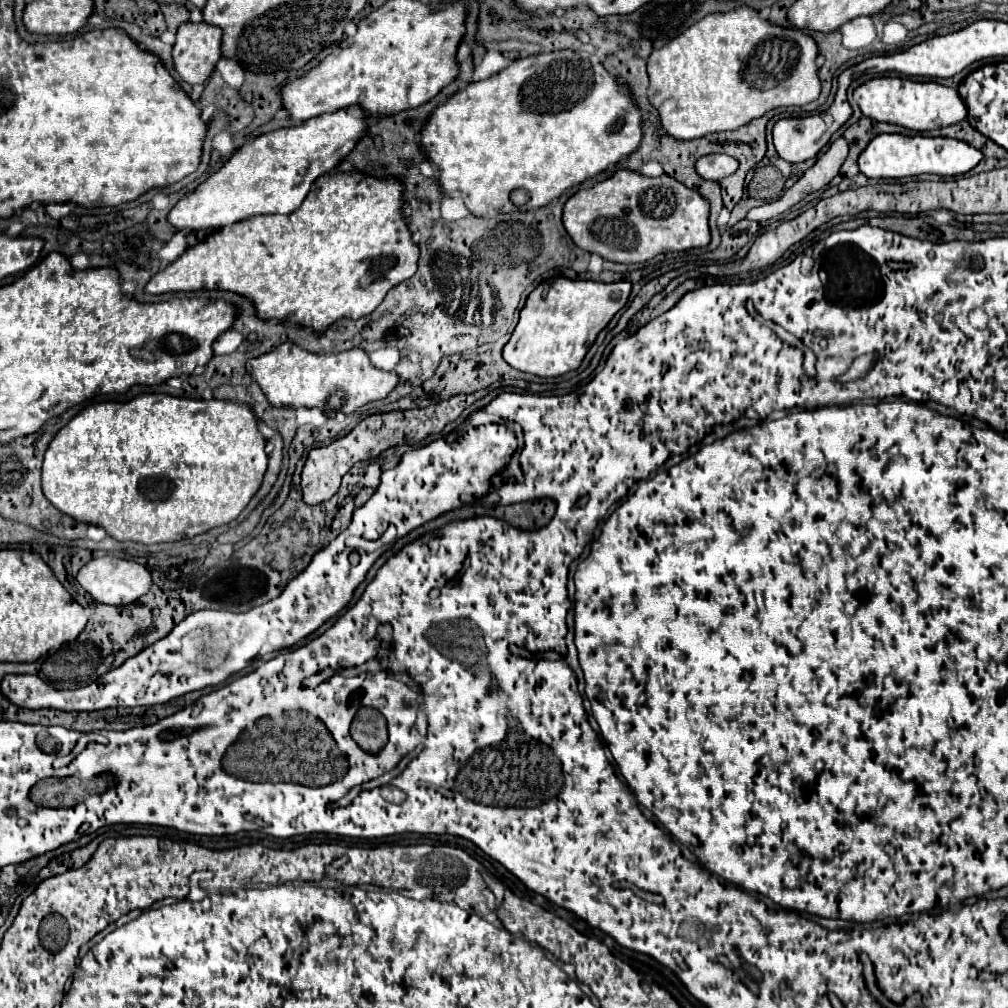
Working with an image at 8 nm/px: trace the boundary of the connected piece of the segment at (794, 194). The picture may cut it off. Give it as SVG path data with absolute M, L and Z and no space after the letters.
M838 138L828 152L824 152L822 156L818 156L816 164L804 172L804 176L784 192L784 196L780 196L776 202L770 204L762 204L756 206L748 212L748 220L768 220L768 218L776 218L782 212L786 212L788 208L792 208L794 204L798 204L804 196L822 190L830 184L832 178L838 176L840 166L844 164L844 160L848 158L848 142L844 138Z

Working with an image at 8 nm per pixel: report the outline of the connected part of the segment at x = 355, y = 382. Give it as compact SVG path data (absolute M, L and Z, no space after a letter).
M292 342L280 344L272 352L248 360L246 368L262 386L272 406L320 408L330 418L336 412L352 414L364 404L386 398L400 380L396 372L378 370L362 348L352 348L340 354L312 354Z

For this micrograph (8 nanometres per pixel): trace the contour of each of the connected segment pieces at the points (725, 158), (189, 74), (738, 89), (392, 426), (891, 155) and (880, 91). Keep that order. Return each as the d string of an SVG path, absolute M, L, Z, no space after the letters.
M708 154L708 156L702 156L696 162L696 172L702 178L706 178L706 180L720 182L722 178L734 174L738 170L738 166L740 166L740 162L734 156L728 156L728 154Z
M184 22L174 44L174 66L184 82L202 84L222 58L222 30L206 22Z
M736 6L730 12L716 12L702 18L672 42L650 54L648 98L660 112L664 130L678 140L692 140L712 132L736 130L768 110L814 102L822 90L816 66L818 54L820 50L816 40L802 30L776 26L750 6Z
M446 400L442 404L430 406L430 408L414 408L414 410L396 410L396 412L386 412L386 414L372 414L364 418L352 432L346 436L334 440L328 446L314 448L308 454L308 460L302 470L302 492L304 492L304 502L306 504L320 504L330 500L338 488L342 476L362 460L376 458L380 452L398 446L398 444L416 444L422 442L428 434L440 432L448 422L454 420L452 412L452 400Z
M880 134L876 136L858 158L860 172L868 178L906 178L920 174L938 176L962 176L984 160L984 154L966 142L952 138L930 138L930 136L902 136L902 134Z
M896 76L874 78L854 90L854 100L860 106L864 116L876 122L898 124L916 132L946 128L968 118L968 110L960 94L954 88L936 82L918 82L918 80L896 78Z

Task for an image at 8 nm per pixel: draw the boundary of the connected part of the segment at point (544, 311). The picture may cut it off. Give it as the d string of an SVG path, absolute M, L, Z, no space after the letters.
M556 278L554 282L542 282L530 292L526 306L520 312L520 322L514 328L510 342L504 346L504 360L516 370L542 378L554 378L576 370L596 336L606 328L614 314L628 304L630 292L632 284L626 280L600 284Z

